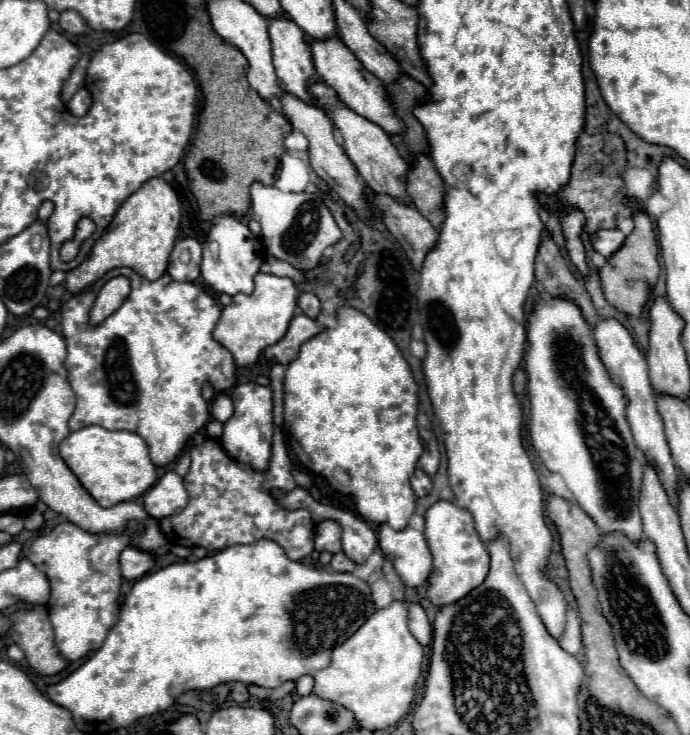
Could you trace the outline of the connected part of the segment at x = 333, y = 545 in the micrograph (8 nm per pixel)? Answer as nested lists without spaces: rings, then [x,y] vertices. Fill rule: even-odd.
[[[323,520],[315,526],[315,550],[341,552],[341,524],[335,520]]]

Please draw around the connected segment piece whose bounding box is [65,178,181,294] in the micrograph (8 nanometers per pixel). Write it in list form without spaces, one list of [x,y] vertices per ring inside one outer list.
[[[163,178],[147,180],[117,210],[109,228],[93,244],[89,258],[75,270],[67,272],[67,278],[65,278],[67,290],[73,294],[79,294],[91,282],[99,280],[105,272],[109,272],[111,268],[119,268],[119,266],[133,268],[137,274],[141,274],[147,280],[161,278],[167,270],[169,254],[177,240],[179,222],[181,222],[181,204],[179,204],[175,190]]]

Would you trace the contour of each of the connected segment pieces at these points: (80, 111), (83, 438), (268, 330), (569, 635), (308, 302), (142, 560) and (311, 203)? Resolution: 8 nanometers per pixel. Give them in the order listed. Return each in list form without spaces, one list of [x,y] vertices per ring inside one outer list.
[[[81,88],[71,100],[69,100],[69,104],[67,104],[67,108],[69,108],[69,112],[73,114],[73,116],[85,116],[87,114],[87,110],[89,110],[89,106],[91,106],[91,94],[87,92],[87,88]]]
[[[103,426],[81,428],[61,442],[59,454],[81,486],[105,508],[141,496],[157,480],[157,470],[149,460],[147,444],[141,436],[127,430],[105,430]]]
[[[259,272],[255,276],[253,294],[249,296],[235,294],[231,304],[223,308],[213,338],[233,354],[237,366],[255,366],[261,352],[267,346],[277,344],[285,336],[285,330],[289,328],[289,322],[295,314],[295,304],[297,304],[297,286],[293,280]]]
[[[569,610],[567,612],[567,626],[565,626],[565,632],[561,634],[559,638],[559,644],[565,652],[577,656],[581,652],[581,632],[579,632],[579,616],[577,616],[577,610]]]
[[[303,292],[303,294],[299,296],[299,306],[301,306],[301,310],[303,310],[309,318],[317,318],[319,312],[321,312],[321,302],[319,302],[319,298],[317,298],[315,292]]]
[[[127,546],[121,552],[121,574],[125,580],[137,580],[147,574],[155,564],[155,554],[149,550],[141,550],[137,546]]]
[[[255,182],[251,186],[251,212],[261,224],[261,242],[267,254],[291,264],[297,270],[317,268],[325,248],[341,240],[341,230],[319,194],[281,192],[275,186]]]

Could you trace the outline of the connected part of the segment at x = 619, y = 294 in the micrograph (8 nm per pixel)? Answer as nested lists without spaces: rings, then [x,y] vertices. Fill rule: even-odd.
[[[639,210],[633,214],[633,232],[625,238],[625,242],[621,244],[621,248],[617,252],[613,252],[607,260],[607,264],[599,270],[599,278],[601,278],[601,288],[605,294],[605,300],[615,306],[617,310],[625,312],[625,314],[633,314],[639,316],[649,290],[655,286],[657,276],[659,276],[659,262],[657,262],[657,242],[655,242],[655,232],[653,232],[653,224],[647,216],[647,212]]]

